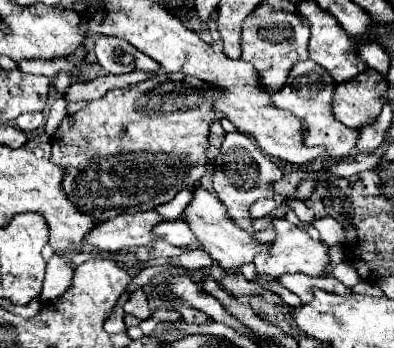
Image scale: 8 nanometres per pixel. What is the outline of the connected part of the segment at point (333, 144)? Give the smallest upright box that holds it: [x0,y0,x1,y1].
[271,59,359,159]

